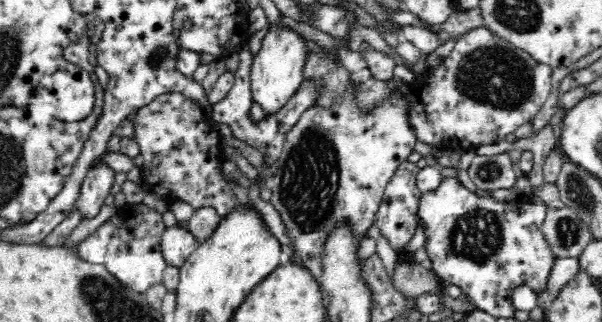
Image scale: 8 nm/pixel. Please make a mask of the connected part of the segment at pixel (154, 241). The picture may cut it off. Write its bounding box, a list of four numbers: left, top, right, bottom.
[79,202,167,294]

